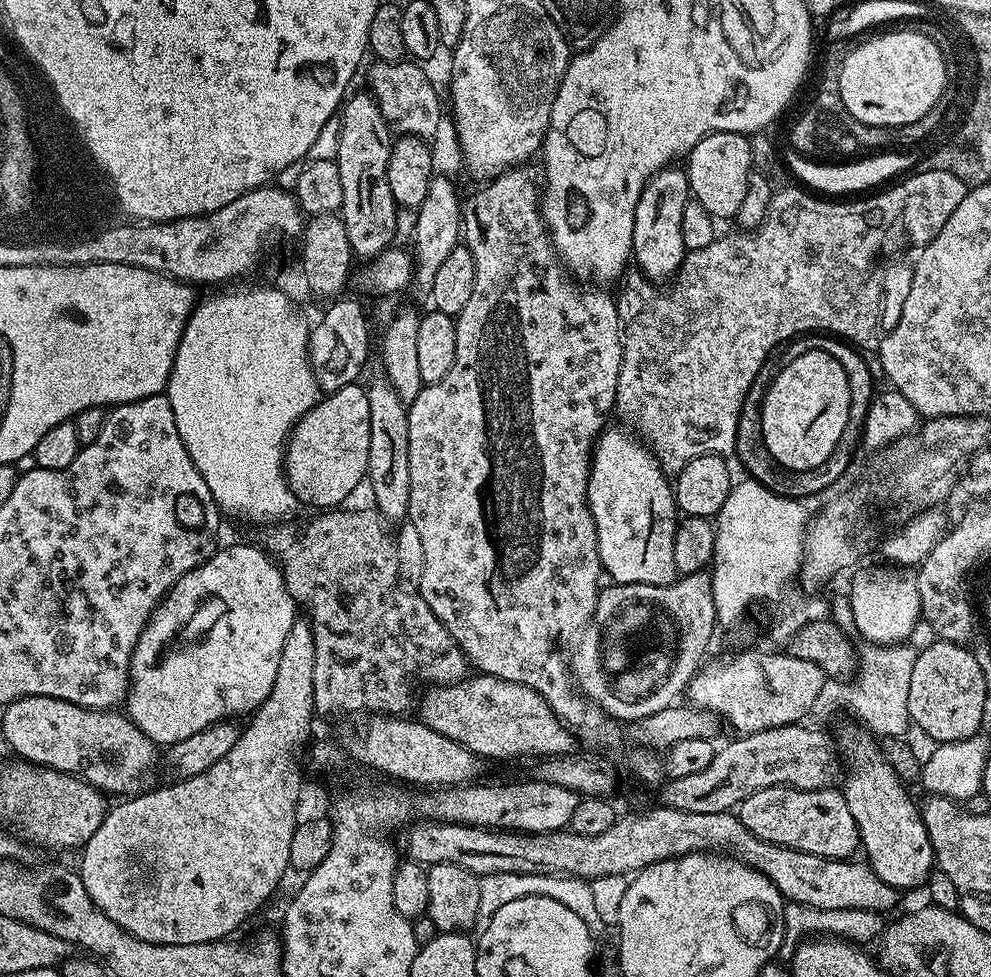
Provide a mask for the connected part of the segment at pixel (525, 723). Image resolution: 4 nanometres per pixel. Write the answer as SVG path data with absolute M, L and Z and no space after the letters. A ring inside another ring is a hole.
M472 674L458 684L437 684L419 697L418 708L419 704L422 723L446 738L457 740L463 748L481 758L555 758L569 755L578 743L572 729L556 716L542 694L530 690L530 686L506 682L497 676Z

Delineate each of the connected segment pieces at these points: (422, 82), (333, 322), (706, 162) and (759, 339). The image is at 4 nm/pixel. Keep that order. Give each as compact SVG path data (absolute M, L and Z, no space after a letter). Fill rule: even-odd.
M411 59L376 60L368 72L371 94L380 103L382 114L393 133L401 136L432 138L440 128L440 96L432 80L423 72L419 63Z
M344 299L333 301L316 328L309 331L308 356L312 372L316 384L326 394L355 383L370 352L370 328L364 310L358 301Z
M712 132L703 136L686 157L686 171L691 195L706 206L712 217L735 217L742 206L742 198L746 198L748 176L754 171L749 137L738 132Z
M916 170L912 174L916 177L916 180L911 189L905 189L900 182L893 183L891 186L883 189L884 224L870 224L870 222L876 222L876 212L880 212L880 204L878 202L870 202L870 194L863 197L866 201L866 224L860 224L864 220L856 220L858 224L854 224L854 220L848 222L848 218L844 218L844 216L850 216L850 214L854 216L856 206L852 206L852 198L840 198L840 208L830 208L828 210L828 216L834 220L834 224L818 224L818 216L820 216L818 214L818 206L822 206L822 203L816 204L816 194L800 197L800 193L804 190L803 187L795 186L791 192L787 192L783 186L780 186L773 191L768 212L755 228L751 230L736 230L733 236L717 235L716 240L710 242L710 246L702 246L702 250L688 252L685 255L684 261L680 263L680 269L676 271L675 276L671 277L670 283L667 286L661 286L659 283L649 280L639 270L625 271L622 283L619 285L619 287L621 286L620 293L617 291L614 296L618 318L620 319L620 327L624 334L624 353L622 354L622 366L618 374L615 411L617 413L625 412L628 415L629 422L633 424L631 427L647 441L652 451L656 453L656 460L660 463L665 473L675 474L681 472L691 460L699 456L723 456L728 458L735 453L735 431L738 430L739 414L743 408L743 402L747 398L747 392L750 390L751 384L755 382L755 378L761 368L769 363L768 352L774 351L783 340L784 344L795 337L799 337L801 334L812 334L817 330L823 330L834 337L843 338L845 341L851 342L857 349L872 349L872 324L875 324L876 311L874 297L876 297L876 292L878 291L878 281L876 281L876 275L874 275L874 257L876 252L882 251L885 246L887 248L897 248L898 242L906 242L909 238L918 238L922 234L922 230L940 228L941 223L952 212L952 208L955 208L960 198L965 197L967 194L961 188L960 181L954 179L955 174L946 170L930 170L929 172ZM792 200L794 200L794 206L796 206L796 216L798 216L798 208L802 204L804 218L810 216L812 222L798 222L798 218L796 218L796 222L790 220L788 206L790 206Z

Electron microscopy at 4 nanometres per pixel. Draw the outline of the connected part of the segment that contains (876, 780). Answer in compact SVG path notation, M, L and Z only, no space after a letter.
M859 723L844 724L834 735L834 744L838 749L839 759L846 769L843 777L842 791L846 798L846 806L850 806L850 814L854 814L854 822L860 831L862 852L865 852L866 862L882 878L884 882L897 888L916 888L927 885L934 871L934 857L932 843L924 821L920 819L920 810L917 801L912 801L912 796L907 792L905 781L899 780L890 770L890 766L882 758L877 737L873 736L867 728Z

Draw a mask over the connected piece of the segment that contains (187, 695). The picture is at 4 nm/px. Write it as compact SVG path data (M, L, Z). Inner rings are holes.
M236 544L233 548L221 547L219 550L213 552L212 557L206 562L202 562L194 570L190 570L182 578L178 578L175 586L168 591L168 595L157 604L155 610L152 611L152 617L148 620L148 625L142 630L142 634L138 638L138 642L134 646L134 654L132 661L128 667L128 695L126 697L126 715L129 720L134 722L134 726L138 726L138 730L142 730L142 734L146 734L146 738L150 738L158 746L171 746L182 742L182 738L190 738L190 734L198 734L198 730L206 730L212 724L219 724L227 721L229 718L236 718L232 716L240 716L243 712L247 714L255 713L256 709L260 707L261 702L268 697L270 690L274 690L274 678L278 678L278 658L282 658L282 646L286 643L286 634L290 634L290 626L294 626L294 622L298 618L298 605L292 601L292 596L286 590L284 585L284 574L280 570L280 565L263 547L255 548L252 544Z

